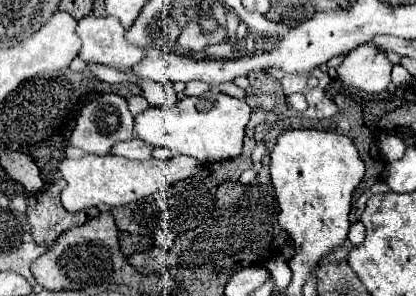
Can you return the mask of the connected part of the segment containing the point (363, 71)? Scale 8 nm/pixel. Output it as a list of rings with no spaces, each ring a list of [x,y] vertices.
[[[363,44],[351,50],[341,66],[337,76],[347,86],[355,86],[367,94],[381,94],[391,84],[393,64],[385,58],[385,52],[373,44]]]

